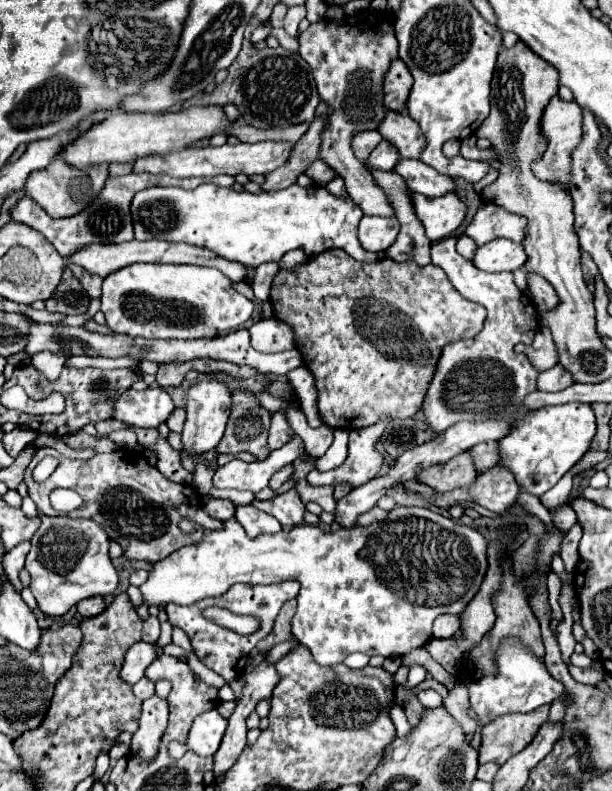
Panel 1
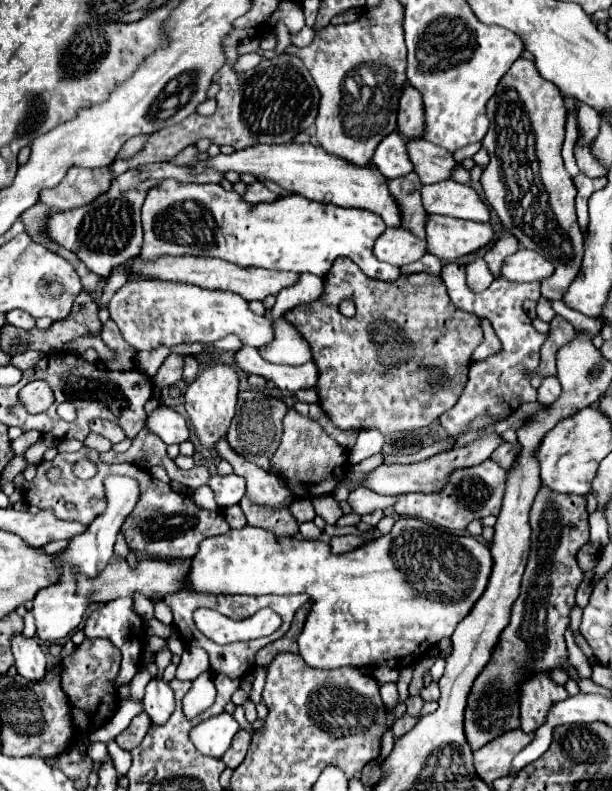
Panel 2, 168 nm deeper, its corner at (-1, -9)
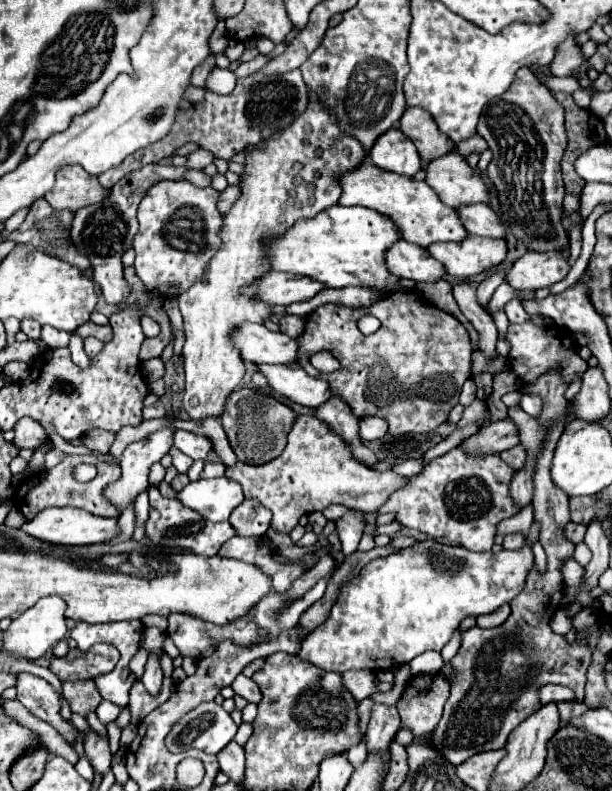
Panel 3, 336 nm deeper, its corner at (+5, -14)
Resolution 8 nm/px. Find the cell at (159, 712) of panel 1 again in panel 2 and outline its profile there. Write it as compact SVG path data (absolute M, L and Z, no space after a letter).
M152 679L144 695L144 711L150 715L154 725L164 725L174 709L174 693L162 679Z

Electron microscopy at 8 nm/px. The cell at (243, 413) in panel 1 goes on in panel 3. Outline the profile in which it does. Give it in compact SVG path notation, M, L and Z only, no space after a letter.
M240 388L240 390L234 390L230 398L226 398L226 406L224 406L220 420L230 440L230 446L236 452L240 462L266 464L282 454L288 442L286 436L292 430L296 414L292 408L278 402L274 396L262 394L254 388Z

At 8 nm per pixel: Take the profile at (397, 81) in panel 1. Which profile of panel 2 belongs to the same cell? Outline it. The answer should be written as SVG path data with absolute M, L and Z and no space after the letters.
M404 85L398 103L398 133L406 139L422 137L424 105L420 93L412 85Z

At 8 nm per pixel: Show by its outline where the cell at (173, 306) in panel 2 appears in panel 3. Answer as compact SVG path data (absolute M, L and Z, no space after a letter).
M242 324L234 330L234 344L242 350L242 358L254 364L294 364L298 362L298 342L282 332L270 332L260 324Z

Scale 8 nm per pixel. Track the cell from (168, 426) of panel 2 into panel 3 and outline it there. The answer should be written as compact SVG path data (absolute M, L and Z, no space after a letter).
M176 430L174 446L178 450L182 450L184 454L188 454L192 460L206 460L210 456L210 452L214 450L212 442L206 436L186 432L186 430Z

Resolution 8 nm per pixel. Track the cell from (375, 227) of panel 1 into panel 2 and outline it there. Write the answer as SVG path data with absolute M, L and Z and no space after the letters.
M388 227L374 245L374 255L378 261L390 263L394 267L408 265L420 259L426 251L426 241L408 233L406 229Z

